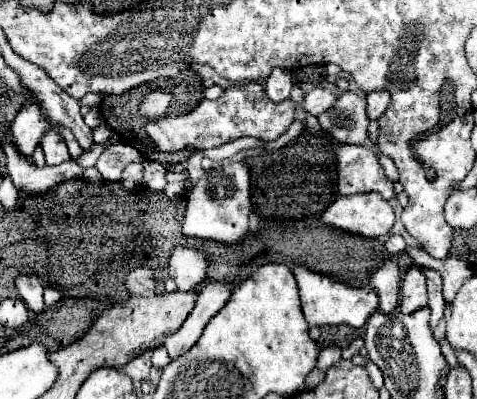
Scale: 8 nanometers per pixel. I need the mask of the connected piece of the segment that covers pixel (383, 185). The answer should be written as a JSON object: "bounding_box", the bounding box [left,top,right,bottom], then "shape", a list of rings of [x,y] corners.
{"bounding_box":[337,145,395,201],"shape":[[[337,145],[339,195],[361,195],[369,191],[381,193],[387,201],[395,197],[393,183],[387,181],[377,155],[371,149]]]}

